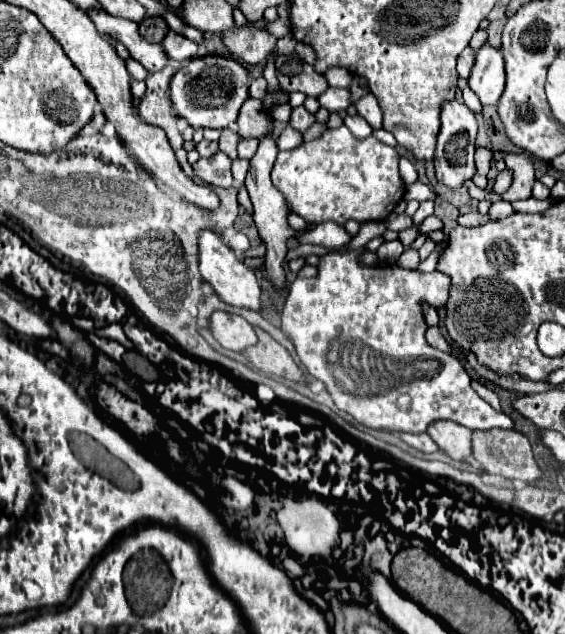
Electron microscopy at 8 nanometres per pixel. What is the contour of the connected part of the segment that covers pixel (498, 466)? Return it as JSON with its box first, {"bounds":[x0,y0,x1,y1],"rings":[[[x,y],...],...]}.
{"bounds":[471,428,541,482],"rings":[[[491,428],[491,430],[473,430],[471,434],[473,444],[473,458],[489,472],[489,474],[501,474],[505,478],[517,478],[523,482],[533,482],[541,476],[541,470],[533,458],[529,438],[519,430],[503,430],[503,428]]]}

